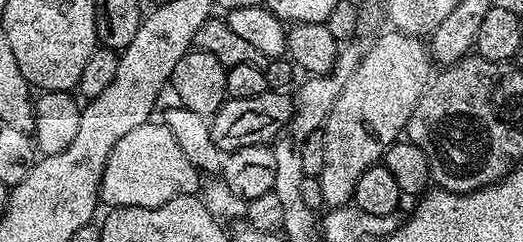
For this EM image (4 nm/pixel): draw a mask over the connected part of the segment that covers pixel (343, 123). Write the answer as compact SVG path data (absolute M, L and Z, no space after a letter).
M388 29L360 56L354 73L345 81L340 96L323 125L326 165L318 177L322 197L329 208L352 203L354 185L366 169L377 166L389 147L405 134L414 105L434 78L434 60L429 44L419 35Z

